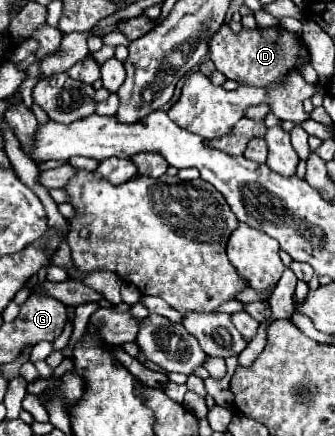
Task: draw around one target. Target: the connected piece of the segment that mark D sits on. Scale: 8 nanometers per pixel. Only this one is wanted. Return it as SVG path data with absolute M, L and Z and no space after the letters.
M223 24L209 40L209 58L229 80L239 80L247 86L267 86L269 82L281 80L287 72L297 70L299 60L309 60L309 54L303 42L283 28L243 28L239 34L233 34L231 28Z

